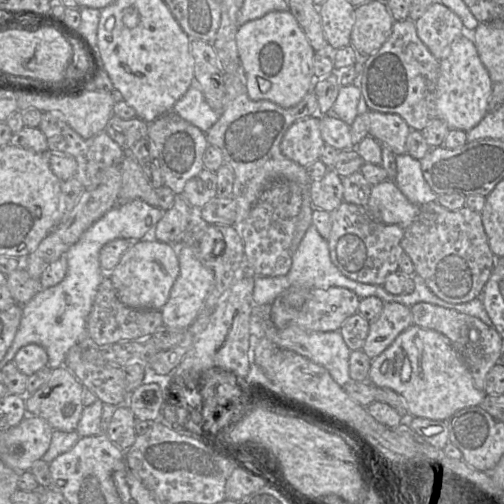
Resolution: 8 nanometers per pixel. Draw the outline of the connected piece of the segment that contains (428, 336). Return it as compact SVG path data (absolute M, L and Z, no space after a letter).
M414 324L371 360L368 381L402 396L407 403L409 417L430 420L447 420L459 410L479 406L486 396L485 391L475 387L467 365L449 338Z

